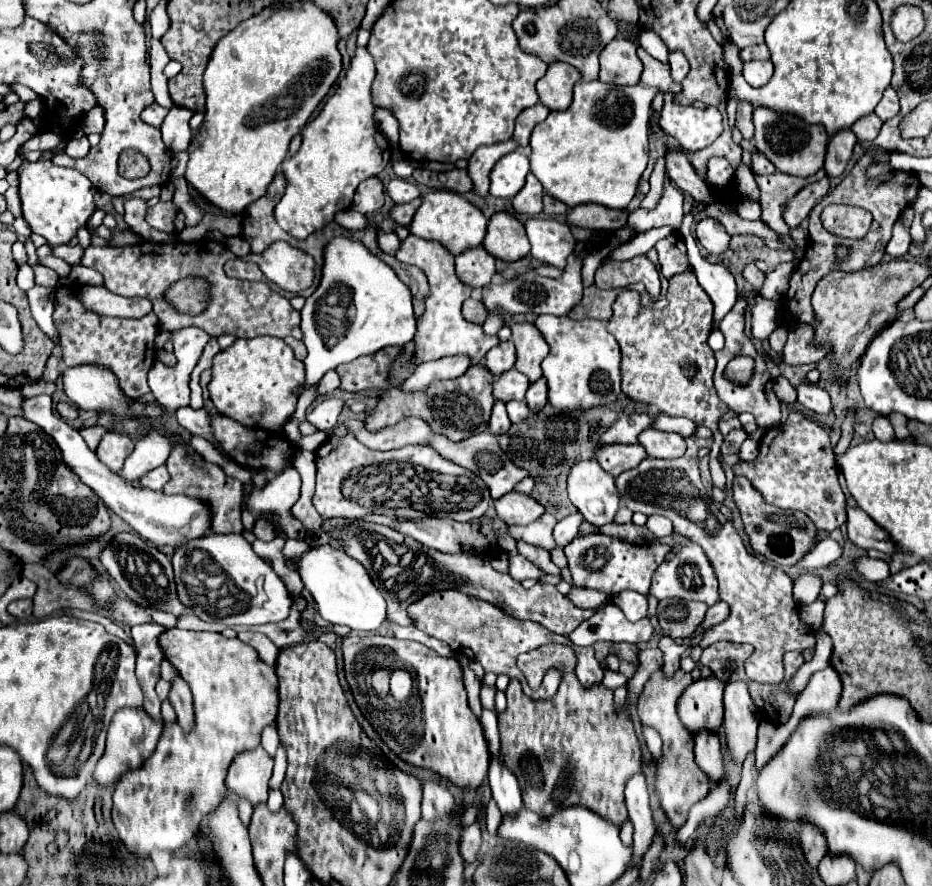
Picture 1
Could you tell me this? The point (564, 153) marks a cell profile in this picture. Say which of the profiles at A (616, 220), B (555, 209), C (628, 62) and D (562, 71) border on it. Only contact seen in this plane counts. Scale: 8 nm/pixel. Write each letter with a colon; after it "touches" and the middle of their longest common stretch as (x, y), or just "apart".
A: touches (599, 203)
B: touches (557, 199)
C: touches (616, 85)
D: touches (571, 98)

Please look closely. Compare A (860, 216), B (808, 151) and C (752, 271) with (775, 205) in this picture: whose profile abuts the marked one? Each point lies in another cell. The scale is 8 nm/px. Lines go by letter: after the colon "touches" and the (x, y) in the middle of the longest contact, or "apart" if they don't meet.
A: apart
B: touches (799, 176)
C: apart

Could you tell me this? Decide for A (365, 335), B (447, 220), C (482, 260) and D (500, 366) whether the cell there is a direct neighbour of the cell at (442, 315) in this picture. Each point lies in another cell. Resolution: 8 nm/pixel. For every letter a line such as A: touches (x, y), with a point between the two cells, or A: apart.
A: touches (416, 330)
B: touches (435, 240)
C: touches (458, 276)
D: touches (490, 349)

